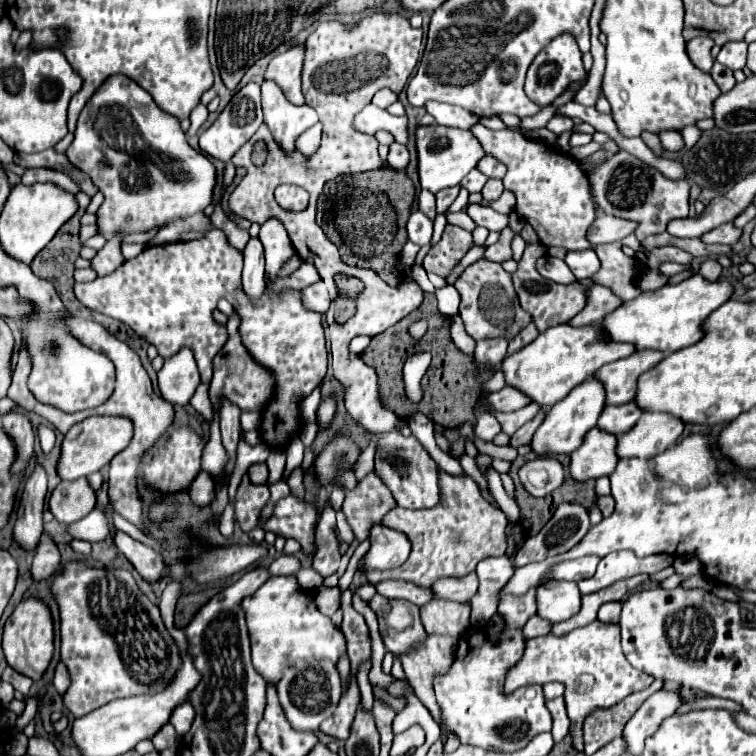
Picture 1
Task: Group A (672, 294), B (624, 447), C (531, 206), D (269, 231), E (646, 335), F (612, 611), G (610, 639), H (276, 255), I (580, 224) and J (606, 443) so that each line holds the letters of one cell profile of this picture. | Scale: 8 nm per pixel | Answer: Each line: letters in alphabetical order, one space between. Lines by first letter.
A E
B
C I
D H
F
G
J

